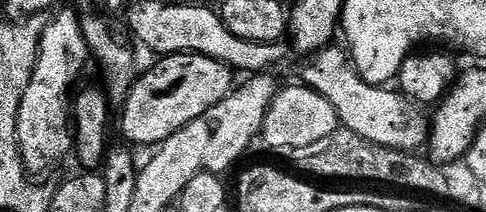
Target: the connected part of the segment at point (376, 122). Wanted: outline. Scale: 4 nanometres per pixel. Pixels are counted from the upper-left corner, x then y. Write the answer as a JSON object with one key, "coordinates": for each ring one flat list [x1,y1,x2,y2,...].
{"coordinates":[[331,43,305,58,301,84,314,89,336,111,341,128,356,131,364,139,389,149,398,149,402,153,414,153,430,140,430,121,421,108,409,97,390,87,364,83,364,79,354,69,349,52,345,48]]}

